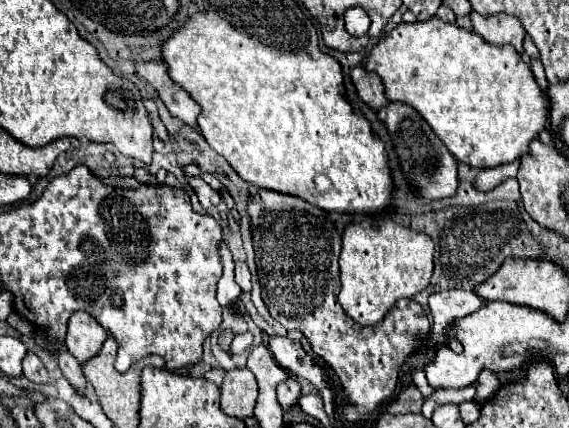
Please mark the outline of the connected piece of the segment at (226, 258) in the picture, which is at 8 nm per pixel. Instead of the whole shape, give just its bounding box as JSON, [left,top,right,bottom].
[218,246,242,306]

